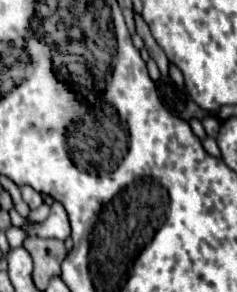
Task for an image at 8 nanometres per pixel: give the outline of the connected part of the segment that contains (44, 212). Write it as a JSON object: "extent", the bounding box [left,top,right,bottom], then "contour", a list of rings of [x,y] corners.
{"extent":[26,204,48,224],"contour":[[[42,204],[40,208],[36,208],[36,210],[32,210],[30,214],[28,214],[28,218],[26,218],[26,224],[40,224],[40,222],[44,222],[46,220],[46,216],[48,216],[48,206],[46,204]]]}

